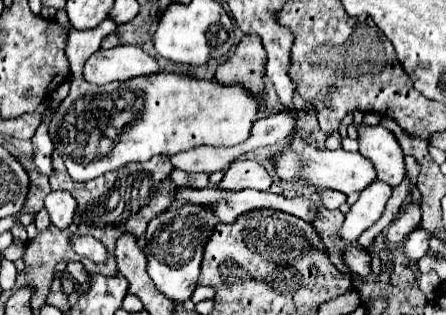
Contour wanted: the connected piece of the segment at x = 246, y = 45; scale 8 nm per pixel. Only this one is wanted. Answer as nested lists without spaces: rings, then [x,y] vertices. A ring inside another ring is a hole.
[[[245,35],[233,55],[217,67],[215,79],[225,85],[243,83],[253,95],[261,95],[265,63],[267,55],[259,35]]]

